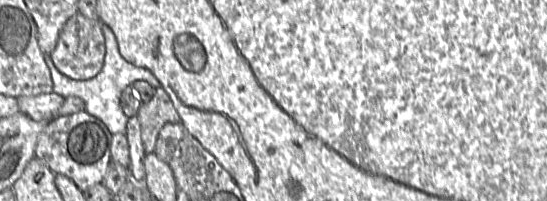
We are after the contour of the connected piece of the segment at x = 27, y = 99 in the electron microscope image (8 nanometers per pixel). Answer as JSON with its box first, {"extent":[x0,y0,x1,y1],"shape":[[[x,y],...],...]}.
{"extent":[16,92,64,122],"shape":[[[54,92],[16,98],[20,112],[37,122],[49,122],[59,116],[64,98]]]}

